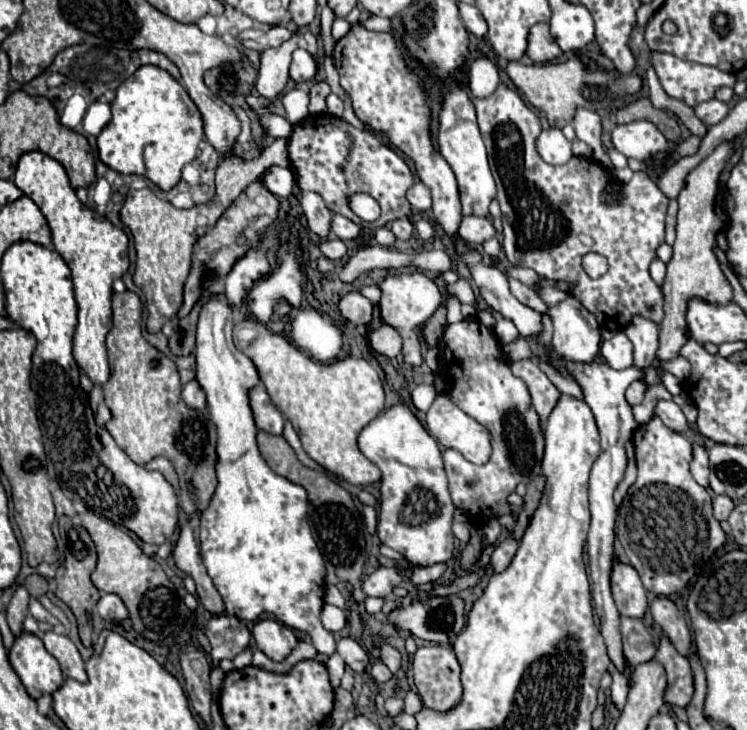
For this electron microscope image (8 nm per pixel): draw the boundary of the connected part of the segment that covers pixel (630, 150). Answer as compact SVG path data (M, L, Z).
M632 121L612 131L614 147L628 159L658 161L670 149L666 137L650 121Z

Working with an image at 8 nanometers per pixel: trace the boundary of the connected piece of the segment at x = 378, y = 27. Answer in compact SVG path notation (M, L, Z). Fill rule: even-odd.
M370 15L368 19L360 19L358 21L358 25L362 25L362 27L366 27L368 31L384 31L384 33L390 33L392 31L392 25L390 25L390 21L388 19L384 19L384 17L376 17L376 15Z

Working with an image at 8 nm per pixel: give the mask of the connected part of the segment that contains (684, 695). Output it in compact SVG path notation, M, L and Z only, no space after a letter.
M666 637L660 639L660 649L656 651L654 659L658 659L668 673L668 689L664 697L666 703L686 707L694 695L694 677L690 661L678 655L674 645Z

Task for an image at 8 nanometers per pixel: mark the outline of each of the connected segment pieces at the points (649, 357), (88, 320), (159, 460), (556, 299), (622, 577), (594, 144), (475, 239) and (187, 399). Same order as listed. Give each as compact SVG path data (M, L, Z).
M632 317L624 333L634 343L634 367L650 367L658 351L658 325L646 317Z
M28 151L20 157L14 173L14 185L40 207L52 229L54 249L72 269L74 293L78 303L74 357L76 363L82 367L82 371L94 383L102 385L110 377L104 341L112 327L112 309L110 309L112 283L114 283L112 271L128 269L128 235L120 227L112 225L104 215L80 203L64 167L42 151Z
M154 457L150 463L146 463L146 469L160 471L160 473L166 477L166 481L168 481L174 489L178 489L178 477L176 477L176 471L174 471L172 463L170 463L166 457Z
M544 279L540 285L542 285L542 299L544 299L544 303L550 305L550 307L556 305L556 303L560 303L560 301L566 297L562 291L558 291L558 289L554 287L554 281L552 281L552 279Z
M616 563L612 569L612 595L622 617L642 619L648 609L646 589L634 567Z
M578 109L576 111L576 117L574 117L574 129L576 129L576 135L590 145L594 161L601 163L601 158L609 158L607 152L602 145L602 123L600 123L600 115L594 113L594 111L588 111L588 109Z
M470 215L470 217L462 219L462 223L458 227L458 235L466 241L466 245L480 247L484 241L492 239L496 235L496 231L488 219Z
M190 381L190 383L184 385L184 389L182 389L182 399L184 399L184 403L186 403L190 409L194 409L194 411L198 411L198 413L204 413L204 411L206 411L206 395L204 395L202 387L198 385L198 381Z

